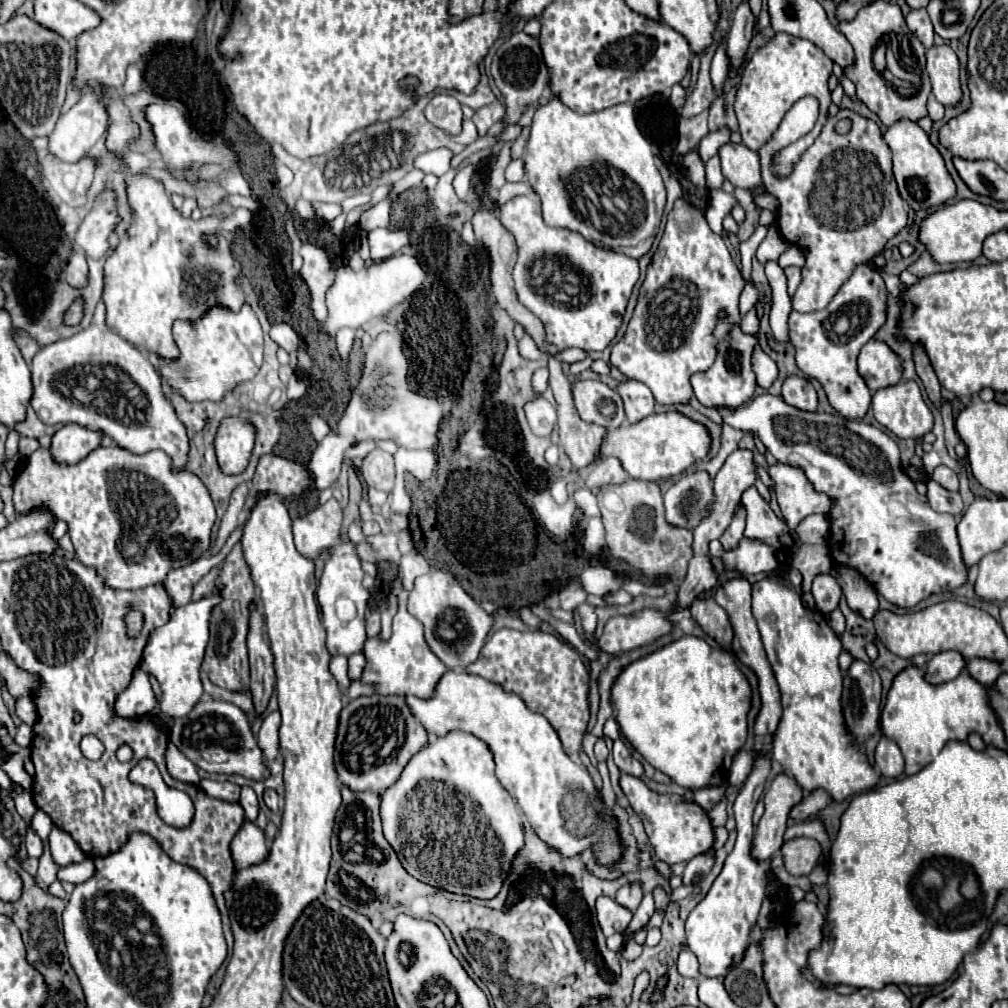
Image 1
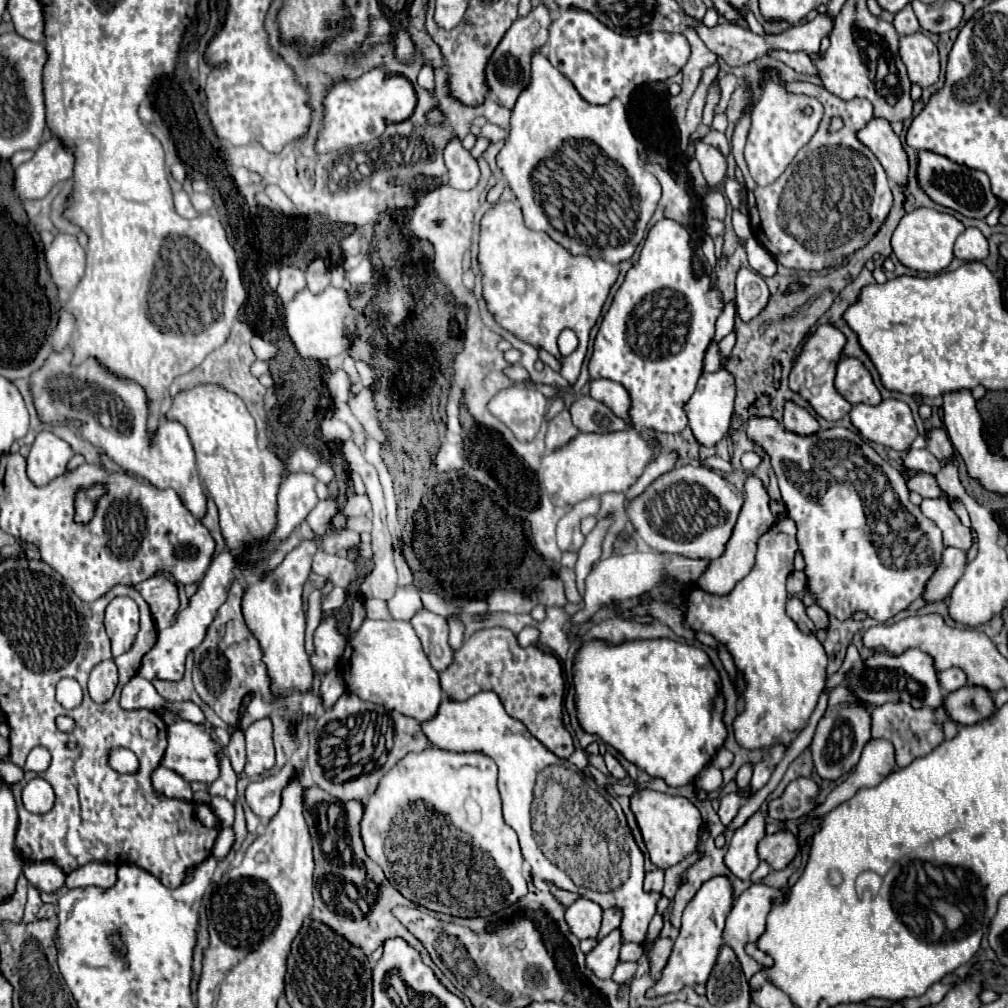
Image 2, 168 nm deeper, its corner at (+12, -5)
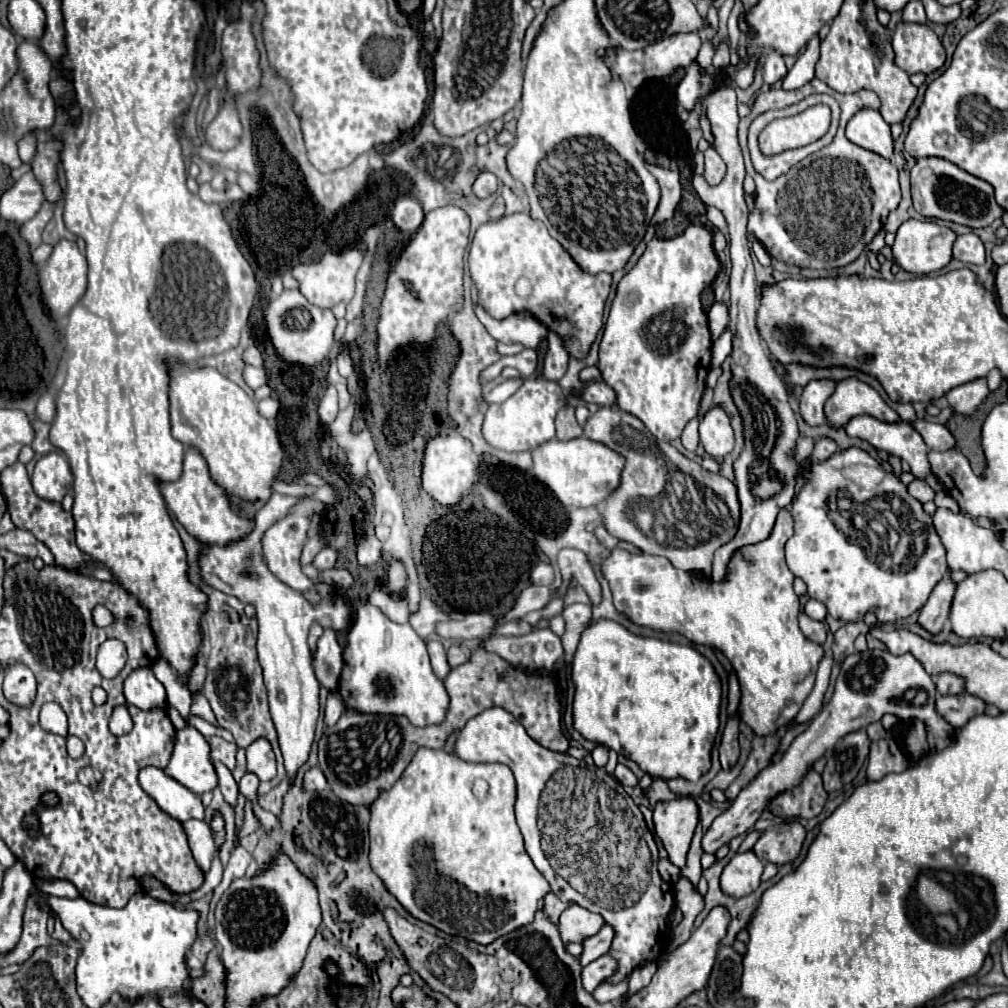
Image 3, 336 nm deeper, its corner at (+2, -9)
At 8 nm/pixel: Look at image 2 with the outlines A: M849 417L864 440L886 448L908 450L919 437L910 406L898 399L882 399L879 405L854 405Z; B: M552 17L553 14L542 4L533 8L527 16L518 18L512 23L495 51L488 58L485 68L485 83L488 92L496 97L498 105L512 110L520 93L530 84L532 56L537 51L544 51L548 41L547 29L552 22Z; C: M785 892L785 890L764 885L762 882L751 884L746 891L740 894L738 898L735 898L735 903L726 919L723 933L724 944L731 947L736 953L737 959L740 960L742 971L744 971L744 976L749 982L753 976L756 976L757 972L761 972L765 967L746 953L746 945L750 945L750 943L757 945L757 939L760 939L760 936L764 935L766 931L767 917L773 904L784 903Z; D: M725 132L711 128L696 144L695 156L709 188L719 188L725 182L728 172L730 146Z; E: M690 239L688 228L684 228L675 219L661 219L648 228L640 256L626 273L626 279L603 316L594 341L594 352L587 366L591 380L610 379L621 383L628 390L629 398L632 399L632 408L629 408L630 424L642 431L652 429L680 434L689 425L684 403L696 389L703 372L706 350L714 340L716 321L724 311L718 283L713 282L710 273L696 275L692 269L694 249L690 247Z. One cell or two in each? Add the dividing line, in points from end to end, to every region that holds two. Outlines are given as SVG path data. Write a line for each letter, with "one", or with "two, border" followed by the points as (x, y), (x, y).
A: one
B: one
C: one
D: two, border (700, 142), (707, 142), (715, 146), (726, 157)
E: one

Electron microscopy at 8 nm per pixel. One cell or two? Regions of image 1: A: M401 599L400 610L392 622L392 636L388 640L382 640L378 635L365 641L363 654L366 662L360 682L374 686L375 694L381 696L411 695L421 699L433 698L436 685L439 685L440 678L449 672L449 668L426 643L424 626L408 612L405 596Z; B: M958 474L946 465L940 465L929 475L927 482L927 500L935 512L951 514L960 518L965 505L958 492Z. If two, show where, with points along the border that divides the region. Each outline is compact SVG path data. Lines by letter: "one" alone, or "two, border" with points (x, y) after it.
A: one
B: two, border (929, 479), (931, 478), (936, 481), (945, 489), (957, 491)

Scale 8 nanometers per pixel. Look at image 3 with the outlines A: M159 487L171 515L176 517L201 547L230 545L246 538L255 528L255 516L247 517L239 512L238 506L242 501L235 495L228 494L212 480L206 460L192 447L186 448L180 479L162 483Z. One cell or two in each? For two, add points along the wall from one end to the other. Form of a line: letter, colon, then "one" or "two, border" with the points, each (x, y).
A: one

